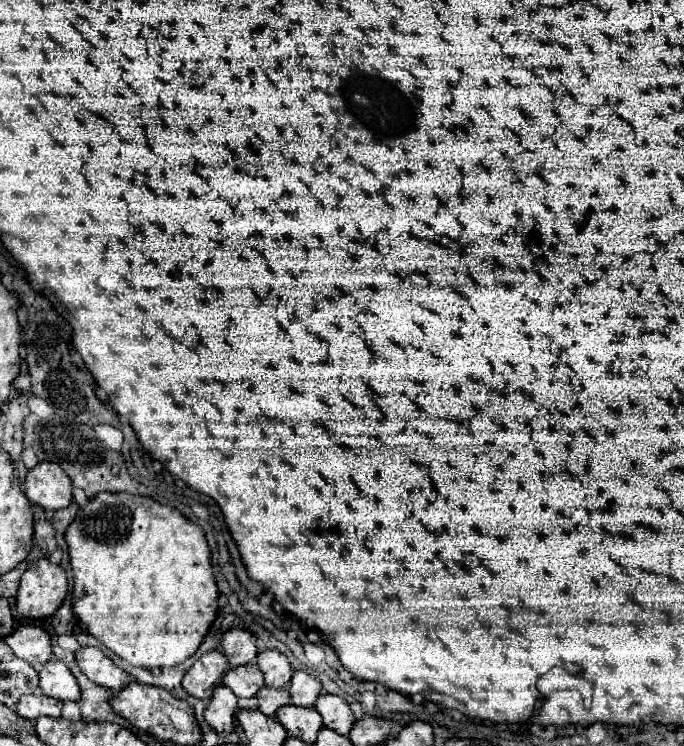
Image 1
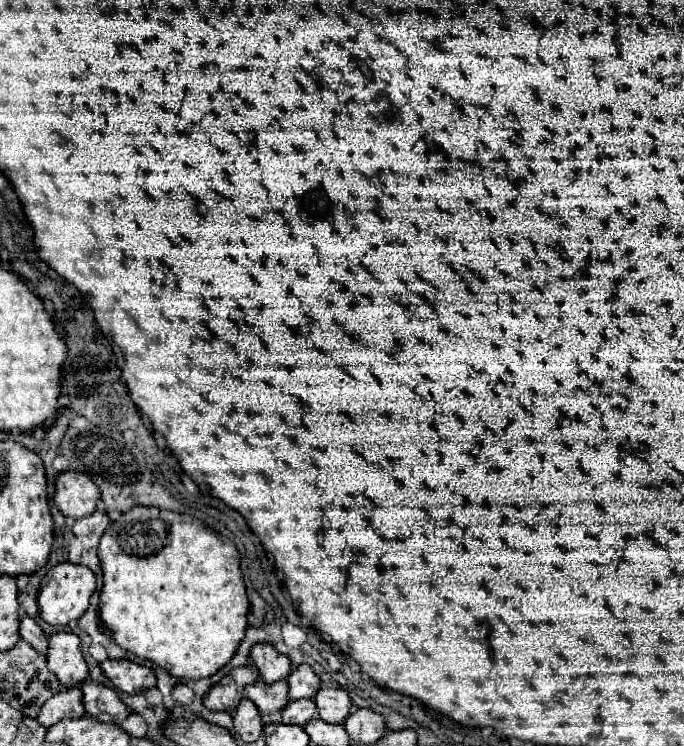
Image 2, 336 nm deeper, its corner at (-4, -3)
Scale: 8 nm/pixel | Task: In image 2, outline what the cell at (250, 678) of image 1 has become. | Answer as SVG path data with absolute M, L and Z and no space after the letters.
M262 680L246 686L244 696L256 704L262 714L272 714L288 704L288 684L284 680L264 684Z

